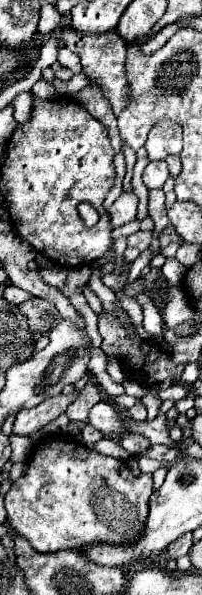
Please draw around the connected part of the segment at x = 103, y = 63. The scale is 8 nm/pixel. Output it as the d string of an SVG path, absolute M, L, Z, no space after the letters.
M61 27L61 35L59 41L63 41L63 45L77 53L83 65L83 73L101 87L101 91L105 93L105 97L109 99L113 113L117 115L119 109L123 109L123 105L127 105L127 77L125 77L125 55L127 55L127 41L123 37L119 37L115 31L107 31L101 35L85 35L85 33L75 33L69 27Z

